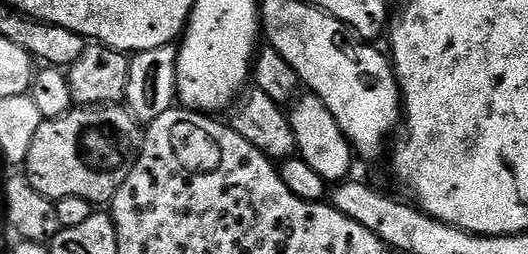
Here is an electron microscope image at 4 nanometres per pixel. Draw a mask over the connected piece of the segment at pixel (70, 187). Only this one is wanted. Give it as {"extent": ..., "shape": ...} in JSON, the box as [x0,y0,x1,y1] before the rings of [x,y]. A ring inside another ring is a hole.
{"extent":[23,104,142,203],"shape":[[[124,104],[74,107],[68,113],[42,120],[39,131],[35,131],[35,139],[31,139],[31,151],[25,160],[23,173],[31,187],[39,191],[39,195],[54,203],[68,197],[87,199],[94,203],[109,203],[112,202],[115,191],[123,187],[123,179],[127,179],[131,167],[137,162],[142,136],[142,122],[133,118],[133,114]]]}

